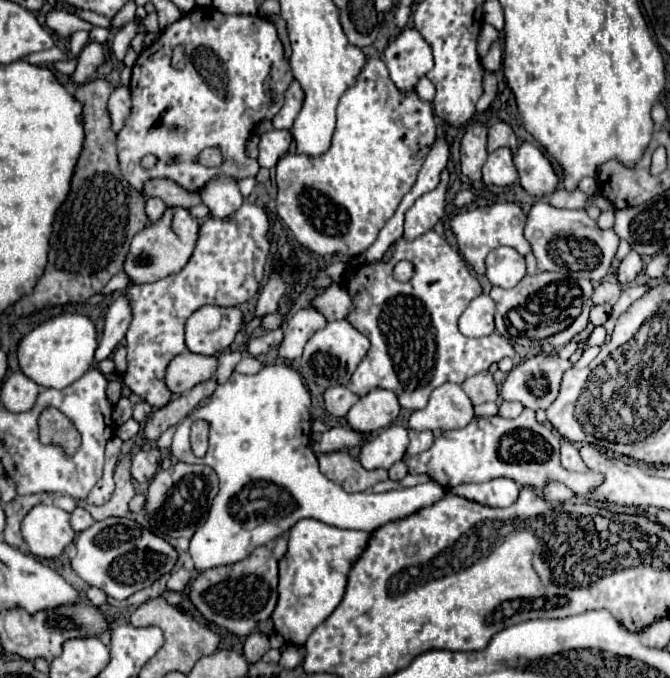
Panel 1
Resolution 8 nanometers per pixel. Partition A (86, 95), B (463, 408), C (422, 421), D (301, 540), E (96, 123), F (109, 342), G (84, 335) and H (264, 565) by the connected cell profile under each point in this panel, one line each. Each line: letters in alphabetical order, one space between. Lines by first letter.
A E
B C
D
F
G
H

